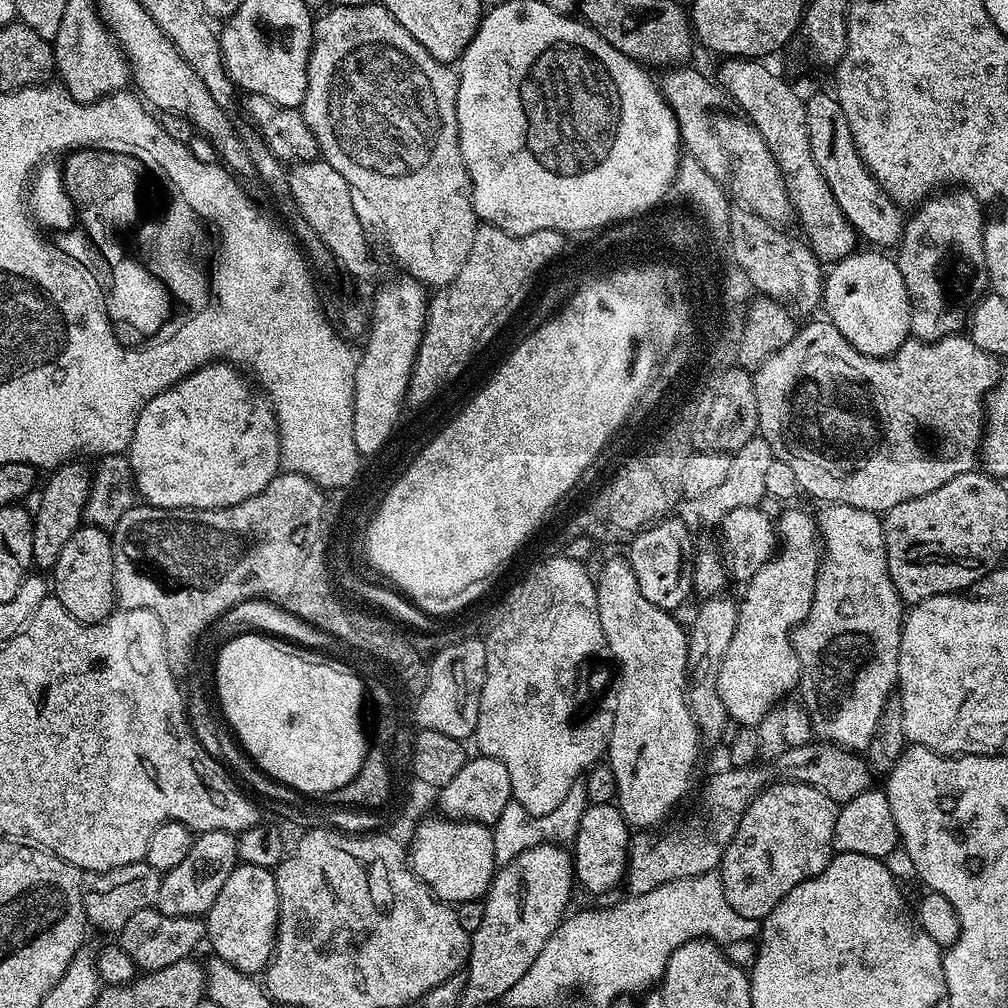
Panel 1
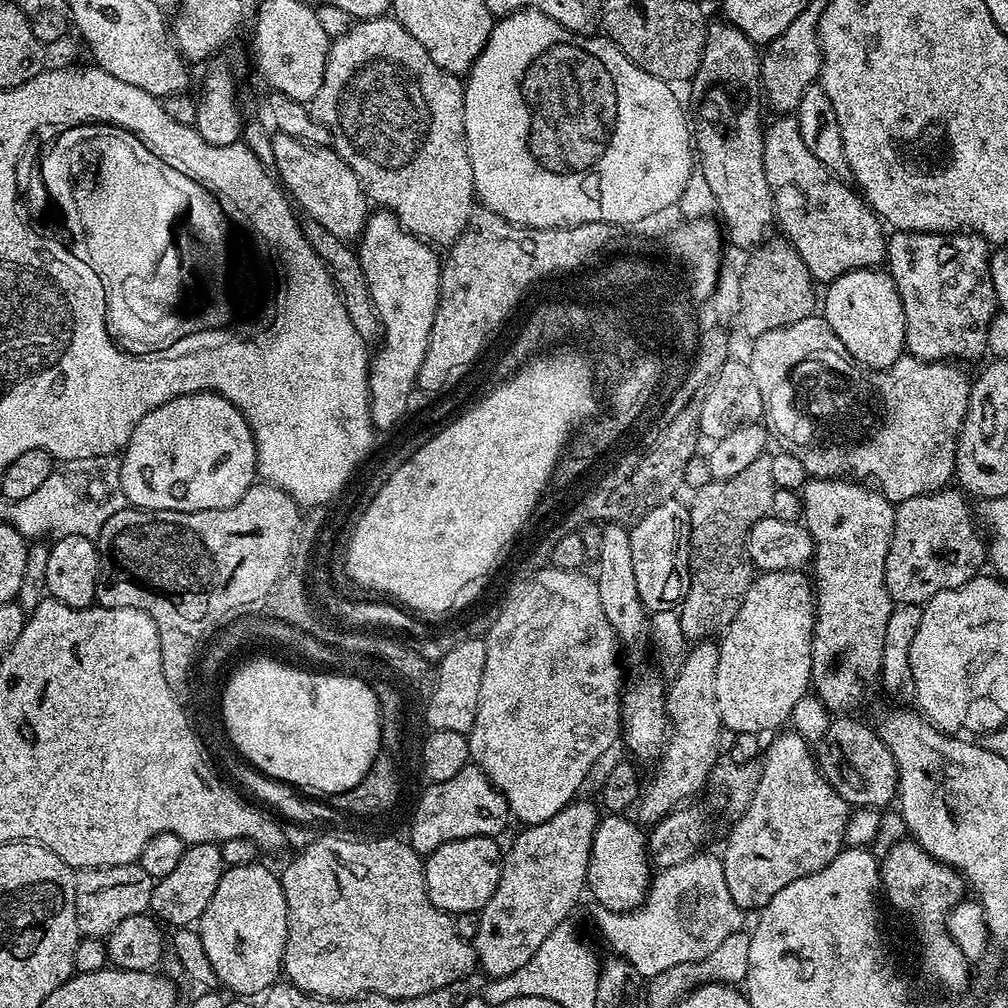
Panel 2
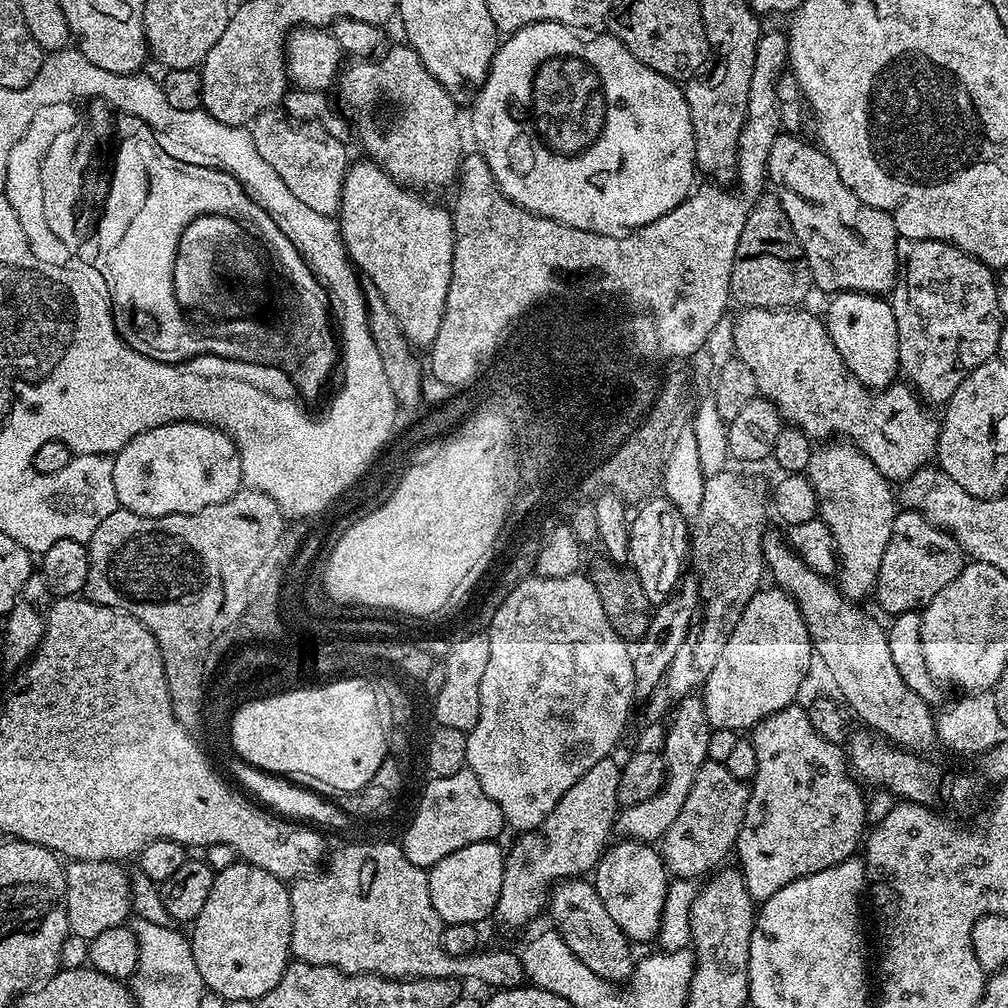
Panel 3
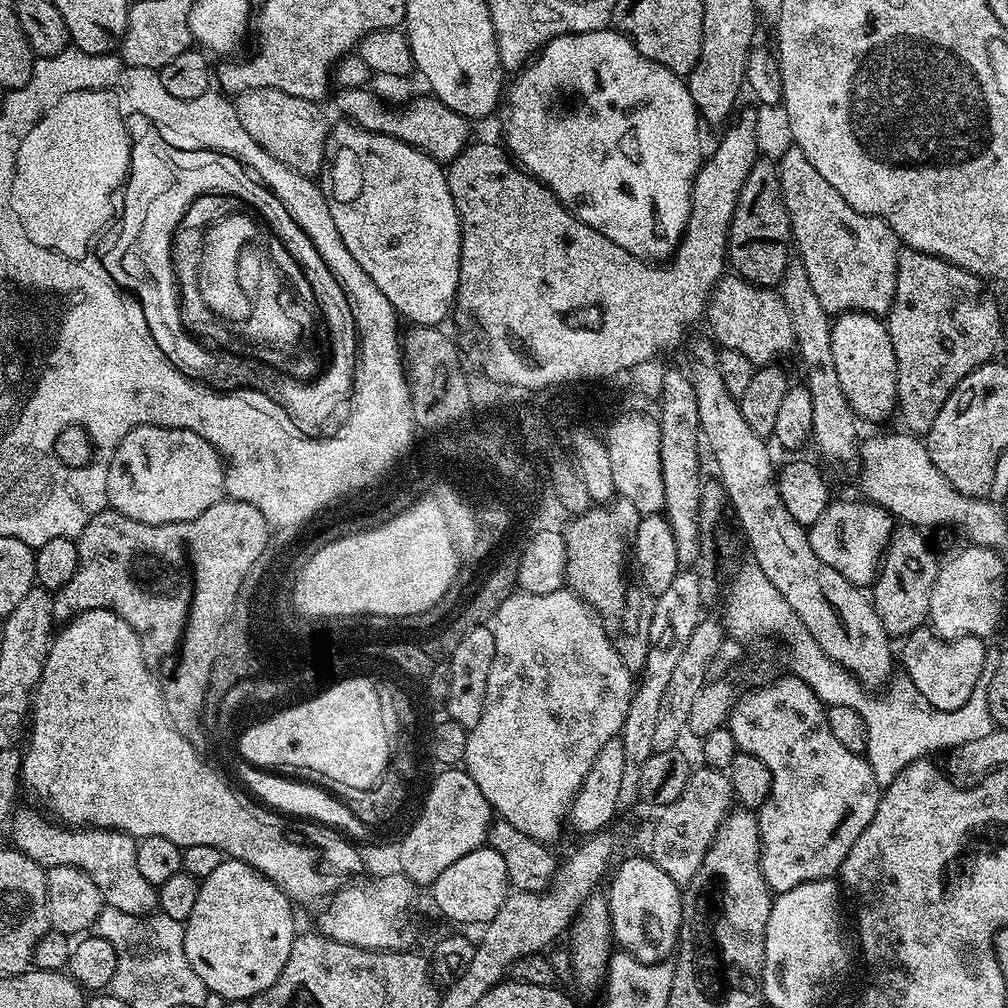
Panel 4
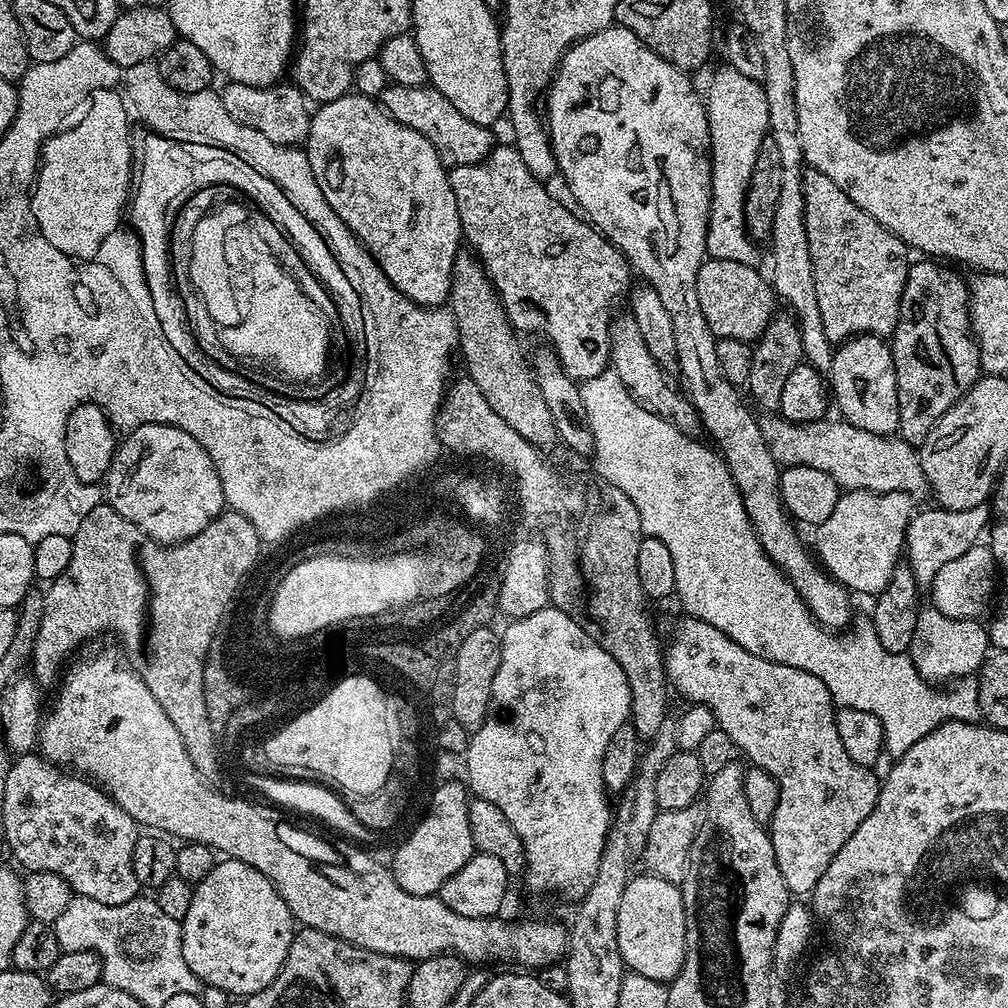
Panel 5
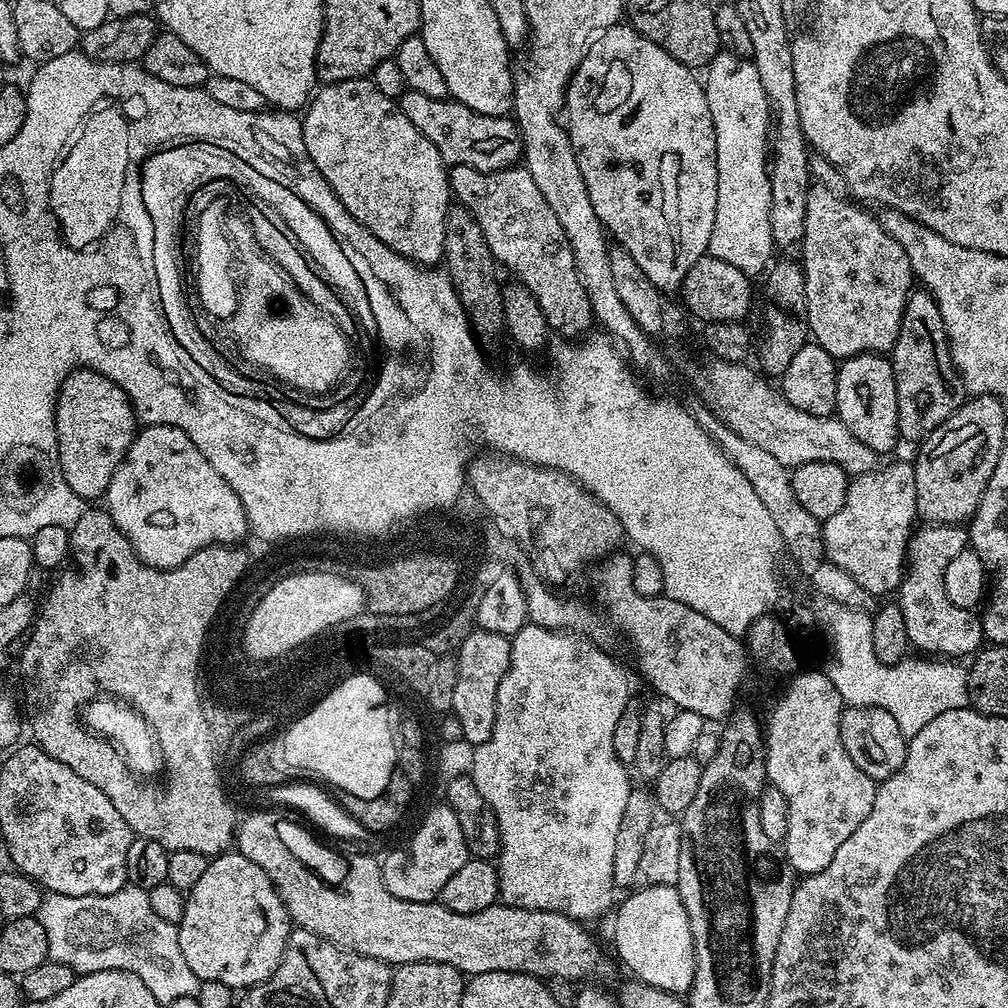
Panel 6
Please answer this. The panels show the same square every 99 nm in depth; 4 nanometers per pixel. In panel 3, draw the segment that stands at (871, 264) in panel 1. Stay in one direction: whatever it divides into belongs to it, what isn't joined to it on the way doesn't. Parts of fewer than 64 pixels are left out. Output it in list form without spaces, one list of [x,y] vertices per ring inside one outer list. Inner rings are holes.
[[[838,292],[831,297],[826,315],[826,327],[842,362],[867,388],[879,390],[889,388],[900,372],[898,354],[898,326],[894,322],[894,310],[884,296],[872,296],[868,292]]]

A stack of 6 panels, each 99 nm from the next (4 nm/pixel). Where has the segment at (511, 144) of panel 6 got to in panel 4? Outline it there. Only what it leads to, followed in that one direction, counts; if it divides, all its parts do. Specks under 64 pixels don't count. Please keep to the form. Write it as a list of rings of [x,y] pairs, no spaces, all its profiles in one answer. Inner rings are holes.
[[[371,87],[339,89],[335,94],[336,108],[344,115],[341,117],[371,132],[381,132],[405,140],[407,144],[420,148],[427,156],[433,156],[435,160],[441,162],[451,162],[463,148],[468,147],[469,121],[454,110],[450,110],[435,96],[425,94],[417,100],[410,101],[405,108],[391,108],[386,101],[379,100],[372,91]]]

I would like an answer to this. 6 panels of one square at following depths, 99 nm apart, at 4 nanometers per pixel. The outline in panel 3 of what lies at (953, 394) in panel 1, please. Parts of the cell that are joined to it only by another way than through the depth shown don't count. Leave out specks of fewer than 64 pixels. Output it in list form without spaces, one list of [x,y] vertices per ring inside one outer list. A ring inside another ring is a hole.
[[[745,307],[740,310],[731,321],[730,336],[732,336],[732,344],[736,347],[735,355],[742,362],[746,362],[746,366],[750,366],[750,370],[754,373],[754,382],[756,383],[757,393],[763,399],[768,400],[775,408],[780,409],[780,415],[793,428],[799,428],[809,440],[813,442],[824,442],[829,438],[843,438],[847,443],[855,446],[862,454],[866,454],[866,458],[870,458],[870,462],[874,462],[874,466],[878,466],[880,473],[886,477],[889,482],[903,482],[909,480],[913,474],[920,468],[927,468],[933,463],[936,447],[938,446],[938,438],[940,437],[940,420],[938,419],[931,407],[925,404],[915,391],[907,383],[893,382],[889,388],[881,388],[873,390],[867,388],[862,382],[858,382],[858,378],[854,378],[854,374],[850,374],[850,370],[842,362],[842,358],[838,354],[838,350],[834,346],[834,342],[830,338],[825,321],[820,320],[812,312],[803,312],[804,308],[788,307],[788,308],[751,308]]]

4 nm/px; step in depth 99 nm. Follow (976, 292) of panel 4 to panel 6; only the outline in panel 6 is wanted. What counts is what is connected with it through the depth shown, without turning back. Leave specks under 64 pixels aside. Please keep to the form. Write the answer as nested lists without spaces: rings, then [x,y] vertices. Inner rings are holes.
[[[927,290],[908,293],[890,359],[898,394],[898,430],[901,441],[909,440],[919,445],[930,433],[938,430],[942,422],[949,420],[966,399],[966,389],[960,382],[960,373],[952,364],[948,341],[944,337],[942,314]]]

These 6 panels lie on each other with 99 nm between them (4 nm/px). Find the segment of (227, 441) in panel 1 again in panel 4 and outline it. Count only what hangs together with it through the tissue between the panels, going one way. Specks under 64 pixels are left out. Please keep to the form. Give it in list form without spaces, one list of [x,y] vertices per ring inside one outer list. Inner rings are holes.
[[[143,424],[115,445],[108,469],[108,502],[115,511],[147,524],[186,522],[225,499],[225,461],[206,438],[185,428]]]

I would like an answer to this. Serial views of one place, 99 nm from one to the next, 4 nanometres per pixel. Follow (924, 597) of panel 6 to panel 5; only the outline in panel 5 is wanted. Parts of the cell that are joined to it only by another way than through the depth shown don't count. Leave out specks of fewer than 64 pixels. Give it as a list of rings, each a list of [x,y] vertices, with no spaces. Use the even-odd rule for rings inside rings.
[[[987,503],[974,506],[970,510],[946,510],[939,506],[931,506],[913,511],[908,529],[904,531],[904,552],[906,553],[906,567],[912,571],[917,585],[930,586],[934,578],[938,578],[938,570],[946,566],[946,562],[951,562],[953,558],[959,558],[961,554],[966,554],[970,546],[974,546],[985,535],[986,529],[992,520],[992,510]],[[931,606],[921,607],[918,614],[918,622],[914,626],[914,638],[910,642],[907,655],[912,657],[914,666],[923,680],[929,682],[955,682],[965,678],[972,678],[979,673],[985,660],[990,655],[990,645],[988,643],[988,629],[979,619],[974,620],[955,620],[946,614],[942,614]]]

